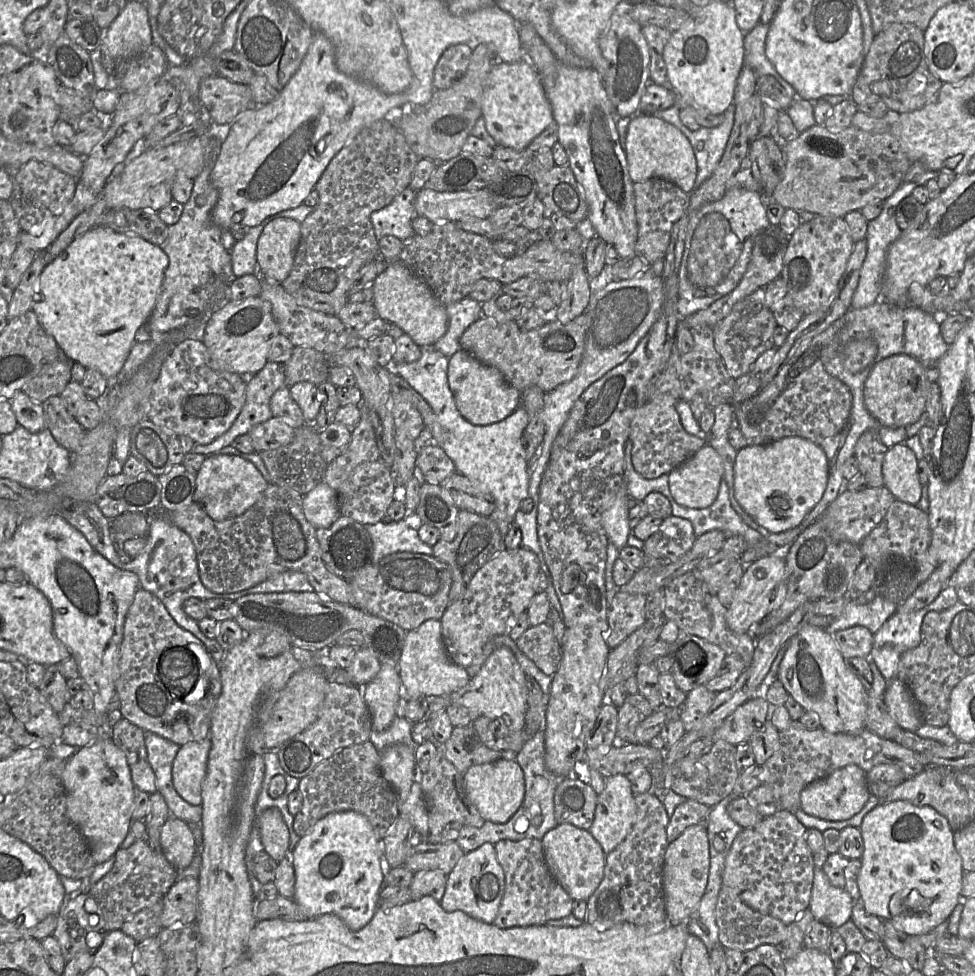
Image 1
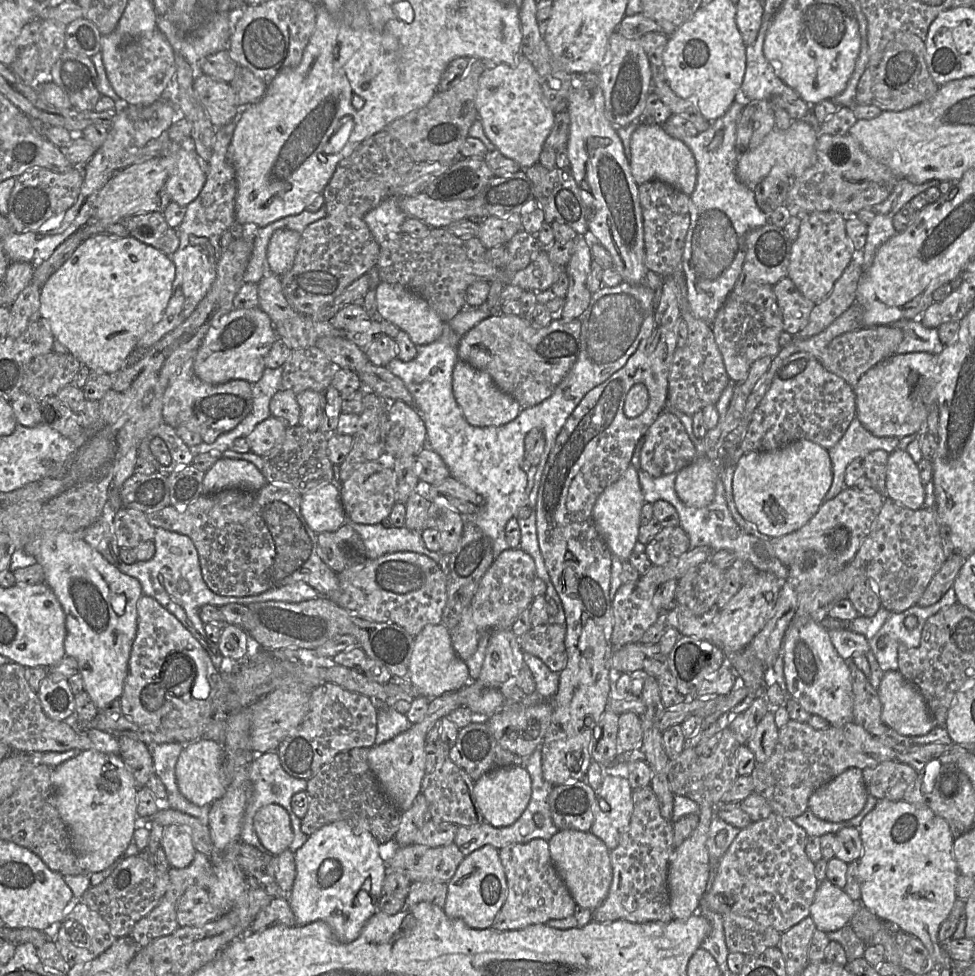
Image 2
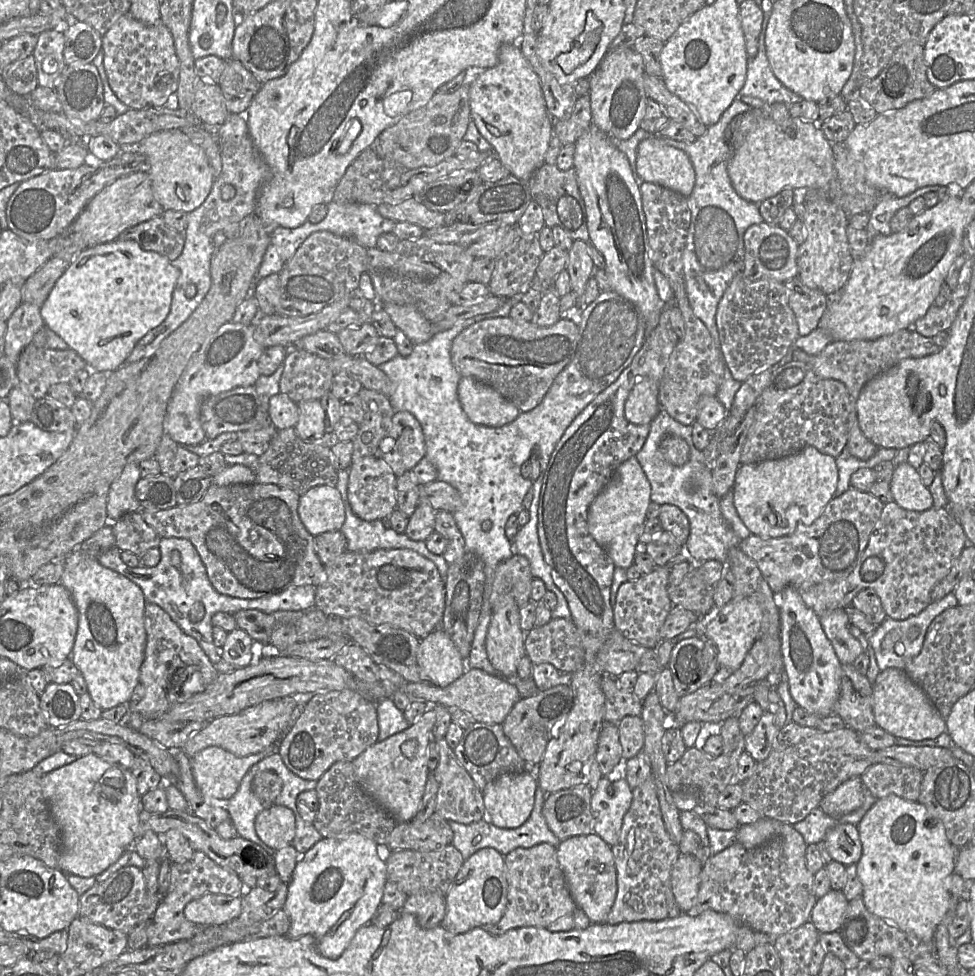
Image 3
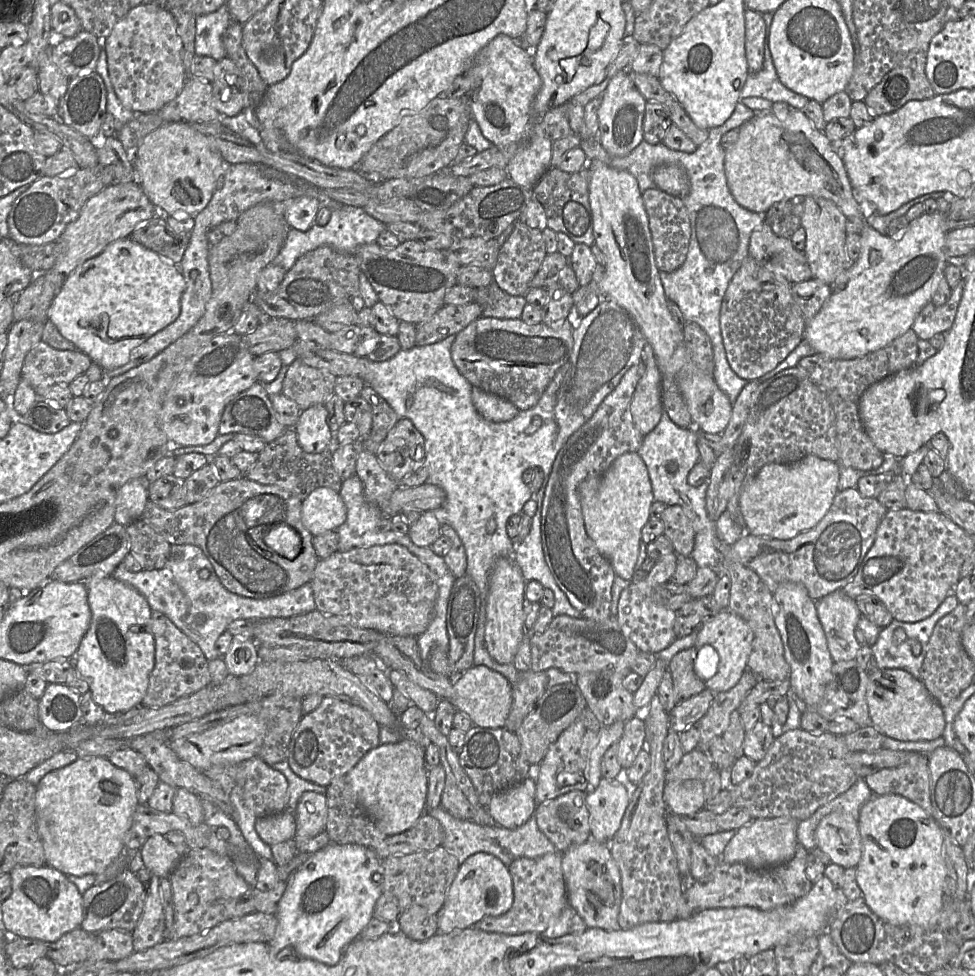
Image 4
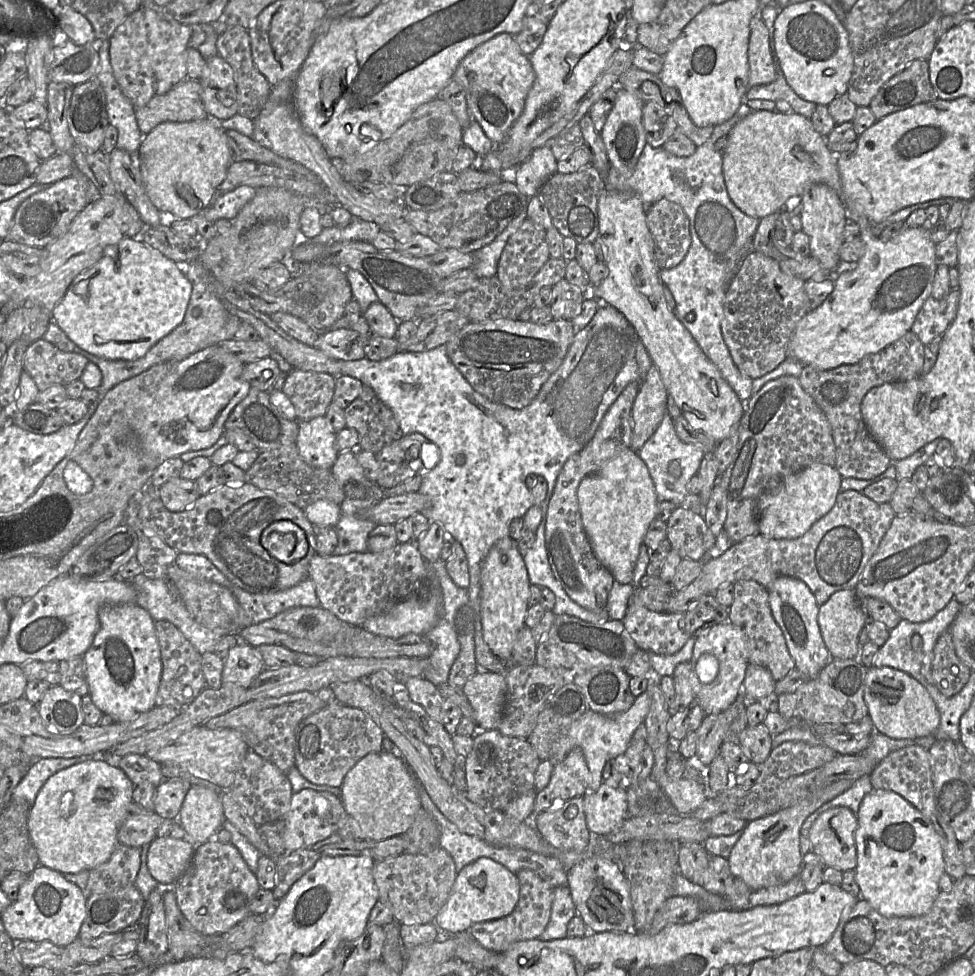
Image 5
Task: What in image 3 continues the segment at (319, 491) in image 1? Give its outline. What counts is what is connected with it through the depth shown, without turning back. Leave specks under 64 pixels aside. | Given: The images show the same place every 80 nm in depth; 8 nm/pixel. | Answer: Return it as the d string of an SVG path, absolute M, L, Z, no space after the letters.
M319 485L300 497L299 517L314 537L339 531L345 522L345 506L336 487Z

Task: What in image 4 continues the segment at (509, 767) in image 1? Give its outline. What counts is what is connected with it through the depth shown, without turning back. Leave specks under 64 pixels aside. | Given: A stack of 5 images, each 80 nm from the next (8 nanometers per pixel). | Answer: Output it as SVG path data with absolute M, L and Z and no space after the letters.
M530 777L496 793L487 811L498 826L515 829L525 824L536 808L536 781Z

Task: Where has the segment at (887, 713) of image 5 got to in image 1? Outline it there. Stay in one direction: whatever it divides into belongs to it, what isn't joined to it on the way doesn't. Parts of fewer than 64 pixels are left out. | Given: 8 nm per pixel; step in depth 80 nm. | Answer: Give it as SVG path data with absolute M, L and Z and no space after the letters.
M898 677L887 681L883 701L891 717L904 731L915 733L924 724L910 690Z

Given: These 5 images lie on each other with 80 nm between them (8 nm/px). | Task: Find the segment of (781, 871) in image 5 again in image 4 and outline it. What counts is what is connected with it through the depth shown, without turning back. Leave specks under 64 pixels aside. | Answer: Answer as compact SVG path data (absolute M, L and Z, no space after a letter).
M789 817L758 818L739 828L725 847L721 860L728 864L742 863L764 869L785 863L795 855L798 822Z

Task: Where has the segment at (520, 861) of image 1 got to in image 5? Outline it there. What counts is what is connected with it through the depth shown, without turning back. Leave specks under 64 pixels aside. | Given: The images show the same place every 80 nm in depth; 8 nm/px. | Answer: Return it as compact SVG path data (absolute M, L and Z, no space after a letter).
M529 869L520 870L516 876L519 881L519 899L514 910L505 917L473 924L469 929L469 934L482 947L499 954L515 942L539 939L550 920L555 888Z

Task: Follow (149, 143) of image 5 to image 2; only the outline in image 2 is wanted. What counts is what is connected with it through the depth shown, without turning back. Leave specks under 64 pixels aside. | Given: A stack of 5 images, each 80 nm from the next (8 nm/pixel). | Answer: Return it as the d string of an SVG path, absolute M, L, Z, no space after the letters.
M177 146L160 157L167 172L166 191L172 202L186 207L200 193L206 173L195 152L189 146Z

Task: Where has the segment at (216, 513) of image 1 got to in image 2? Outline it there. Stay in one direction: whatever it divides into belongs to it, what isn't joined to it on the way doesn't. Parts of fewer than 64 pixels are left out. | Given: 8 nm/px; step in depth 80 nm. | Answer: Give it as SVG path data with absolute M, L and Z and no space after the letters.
M221 457L205 472L204 494L238 488L257 491L267 484L258 468L246 460Z

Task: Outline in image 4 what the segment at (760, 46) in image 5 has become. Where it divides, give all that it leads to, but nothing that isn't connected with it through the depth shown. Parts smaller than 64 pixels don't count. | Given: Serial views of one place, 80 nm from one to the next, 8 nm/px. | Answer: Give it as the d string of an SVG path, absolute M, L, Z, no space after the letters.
M747 9L745 18L745 53L749 72L758 72L764 62L765 21L761 13Z

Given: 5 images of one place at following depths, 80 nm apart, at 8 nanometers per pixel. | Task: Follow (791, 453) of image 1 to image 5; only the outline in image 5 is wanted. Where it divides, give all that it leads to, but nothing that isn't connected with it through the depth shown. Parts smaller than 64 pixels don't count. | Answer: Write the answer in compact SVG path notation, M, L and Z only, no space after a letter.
M814 463L803 470L785 477L778 487L766 498L762 498L758 510L759 534L771 539L797 539L812 525L825 516L834 506L840 493L842 477L834 466Z

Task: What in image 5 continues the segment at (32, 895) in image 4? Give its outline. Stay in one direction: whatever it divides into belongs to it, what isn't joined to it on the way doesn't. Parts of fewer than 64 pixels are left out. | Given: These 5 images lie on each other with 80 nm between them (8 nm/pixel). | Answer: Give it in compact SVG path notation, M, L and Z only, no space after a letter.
M39 865L20 887L18 898L1 915L3 926L13 941L48 941L66 947L79 937L86 917L85 894L76 884L52 869Z

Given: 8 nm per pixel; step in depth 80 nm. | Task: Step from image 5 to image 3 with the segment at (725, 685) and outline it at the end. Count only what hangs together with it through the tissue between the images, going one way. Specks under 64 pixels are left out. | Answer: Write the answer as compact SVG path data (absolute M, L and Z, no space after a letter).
M733 598L723 608L714 608L708 614L710 621L705 625L703 638L712 641L718 650L718 672L712 680L724 682L739 669L754 642L759 638L763 614L756 600L750 598Z

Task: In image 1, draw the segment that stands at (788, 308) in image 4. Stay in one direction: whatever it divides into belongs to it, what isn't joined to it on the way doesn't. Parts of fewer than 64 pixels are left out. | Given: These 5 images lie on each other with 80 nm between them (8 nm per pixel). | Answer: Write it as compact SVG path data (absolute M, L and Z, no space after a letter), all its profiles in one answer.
M759 288L737 302L730 313L713 327L715 349L732 378L737 379L748 373L755 360L764 351L774 347L772 336L777 326L765 302L764 288Z

